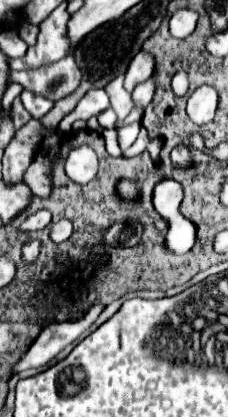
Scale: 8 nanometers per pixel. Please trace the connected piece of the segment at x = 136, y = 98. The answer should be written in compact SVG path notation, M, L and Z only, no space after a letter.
M152 75L146 83L142 83L140 87L136 87L132 91L132 101L135 106L146 108L152 101L152 95L154 95L154 79L156 75Z

